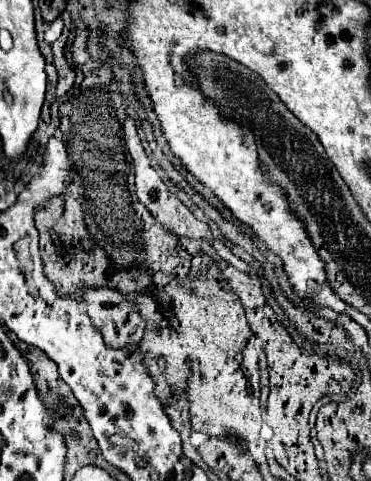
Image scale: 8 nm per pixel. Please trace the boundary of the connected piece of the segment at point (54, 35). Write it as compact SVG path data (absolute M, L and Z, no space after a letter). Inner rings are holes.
M56 19L56 21L52 21L52 23L48 25L46 33L44 33L46 41L48 41L48 43L54 43L54 41L60 37L62 29L64 29L64 21L62 21L62 19Z

